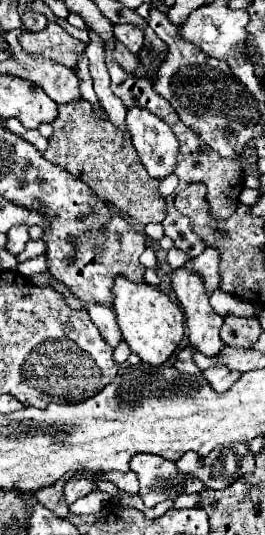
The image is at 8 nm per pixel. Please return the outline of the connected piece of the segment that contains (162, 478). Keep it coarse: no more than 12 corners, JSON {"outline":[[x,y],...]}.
{"outline":[[138,453],[130,469],[140,497],[154,507],[184,489],[174,461]]}

